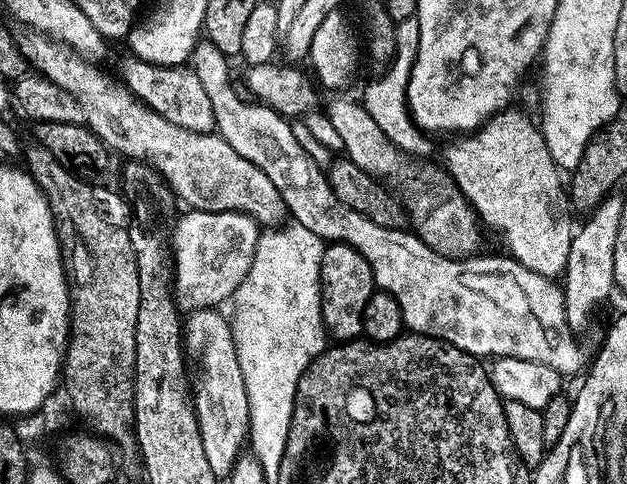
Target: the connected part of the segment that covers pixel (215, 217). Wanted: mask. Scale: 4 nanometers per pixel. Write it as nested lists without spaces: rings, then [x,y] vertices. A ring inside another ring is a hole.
[[[185,210],[185,215],[170,231],[170,250],[174,264],[174,294],[177,304],[186,309],[212,309],[223,299],[231,300],[250,270],[254,259],[255,245],[261,235],[261,228],[255,219],[243,215],[241,211],[193,211]]]

